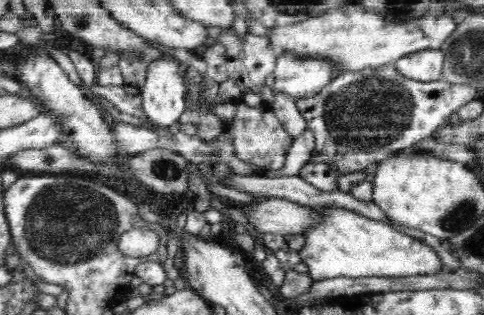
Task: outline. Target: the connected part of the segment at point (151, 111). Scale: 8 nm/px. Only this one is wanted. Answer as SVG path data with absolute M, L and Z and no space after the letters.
M165 55L146 69L140 97L143 98L145 116L152 125L167 127L177 124L181 113L186 111L185 84L178 75L181 69L177 63L177 59Z

